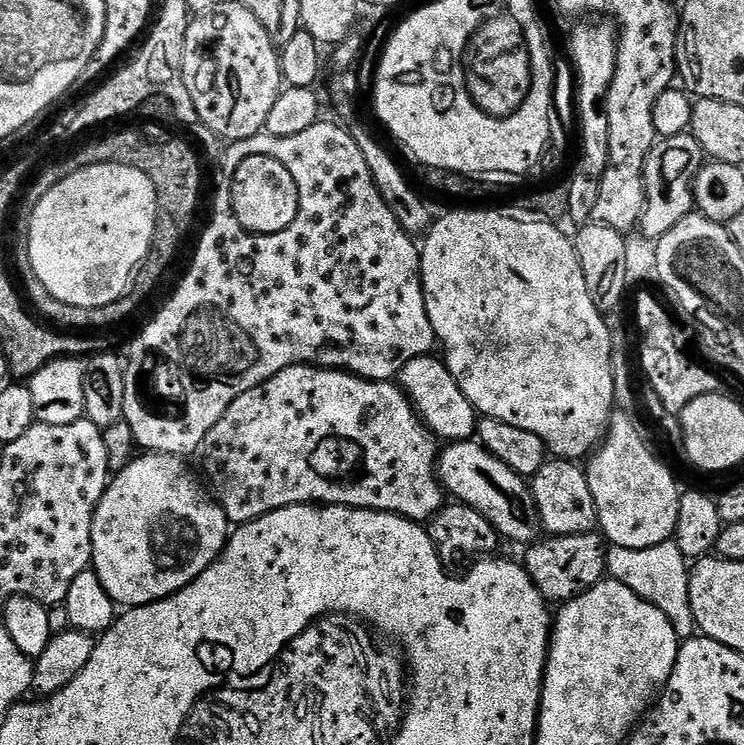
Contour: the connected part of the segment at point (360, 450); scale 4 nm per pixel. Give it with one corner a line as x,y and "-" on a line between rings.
295,364
270,378
262,386
254,386
254,390
246,390
214,422
214,430
206,434
202,445
204,468
212,479
211,491
222,511
226,513
233,525
248,524
260,516
270,514
279,508
289,508
295,504
311,504
313,506
339,506
341,508
372,508
375,512
393,512
395,516
404,516
407,520
427,522
436,515
446,503
446,493
438,479
438,441
432,431
426,427
416,409
412,407
404,389
386,380
364,380
350,372
342,372
335,368
317,368
310,364

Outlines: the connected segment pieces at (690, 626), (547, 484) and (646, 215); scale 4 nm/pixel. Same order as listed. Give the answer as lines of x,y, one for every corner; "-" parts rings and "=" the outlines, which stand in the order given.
675,539
646,550
609,547
607,575
628,586
638,597
650,602
650,606
658,606
658,610
670,618
677,636
691,638
697,635
696,619
690,610
690,562
682,550
678,550
=
550,458
542,466
542,470
531,477
530,483
534,502
538,506
540,527
548,536
573,536
597,531
594,494
590,494
587,471
579,463
=
688,132
657,139
644,167
646,206
640,219
639,235
644,235
649,242
661,240
670,230
674,230
674,226
678,226
678,222
682,222
682,218
690,215
696,208
694,182
705,163
702,146

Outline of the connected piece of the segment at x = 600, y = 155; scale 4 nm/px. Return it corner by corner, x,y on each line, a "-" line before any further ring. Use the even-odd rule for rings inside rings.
592,14
572,32
568,40
568,52
572,55
572,64
576,67
576,84
580,87
580,136
584,145
580,148
580,157
576,160
576,169
572,172
572,181
566,184
568,194
569,221
583,226
592,220
592,211
598,202
598,193
602,191
602,178
610,158
610,130
604,113
604,102
612,79
616,77
616,65
620,58
621,41
618,28
609,17

